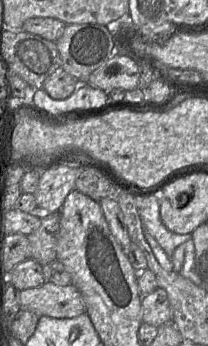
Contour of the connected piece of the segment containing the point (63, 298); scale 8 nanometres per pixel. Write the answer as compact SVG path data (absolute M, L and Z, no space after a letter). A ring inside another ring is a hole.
M53 282L18 291L20 309L30 310L39 317L71 319L86 313L86 306L80 291L71 283L58 286Z

